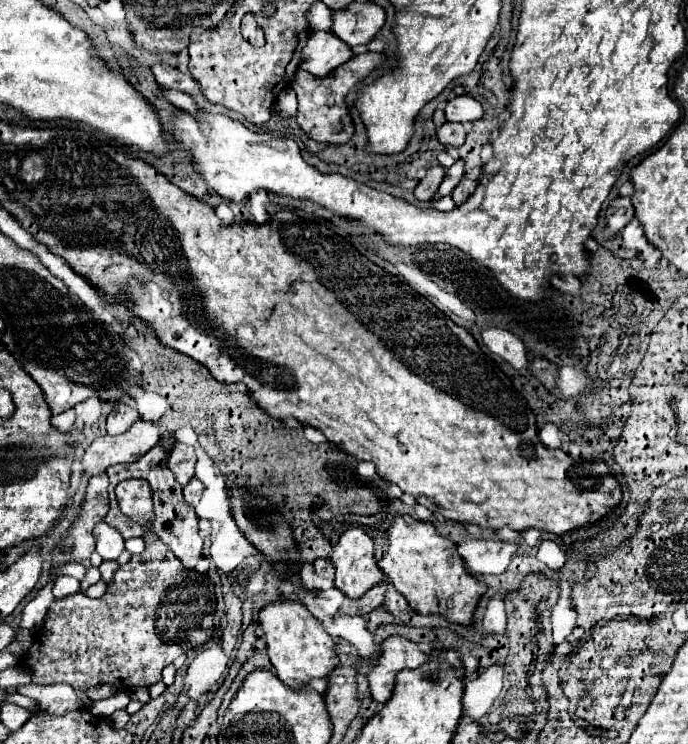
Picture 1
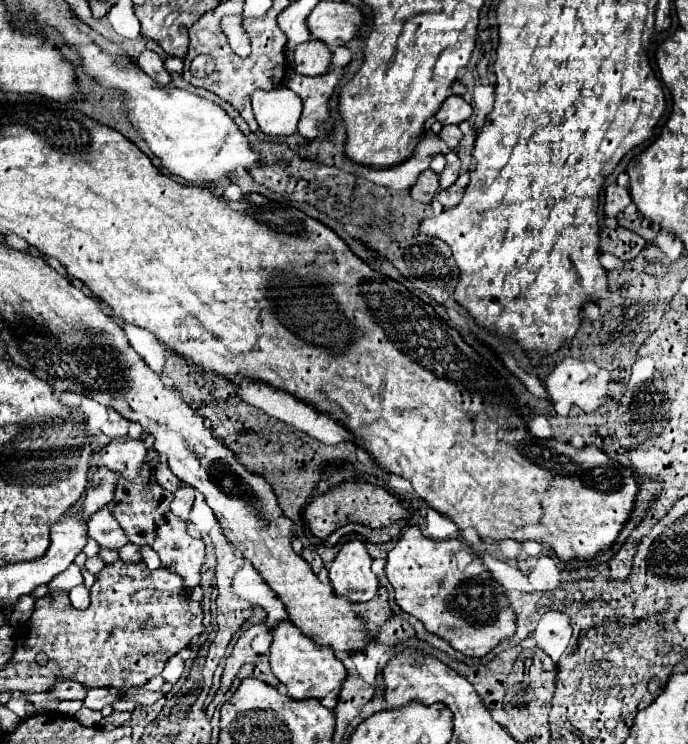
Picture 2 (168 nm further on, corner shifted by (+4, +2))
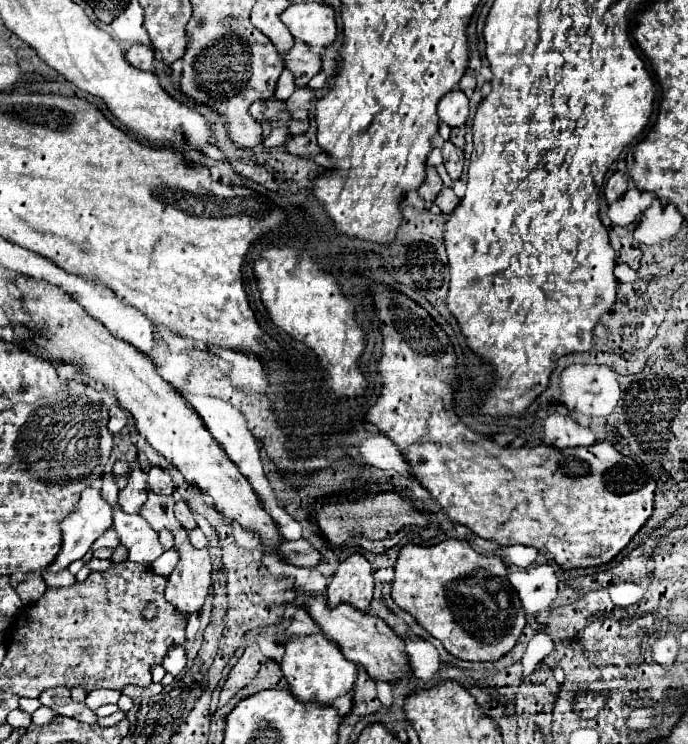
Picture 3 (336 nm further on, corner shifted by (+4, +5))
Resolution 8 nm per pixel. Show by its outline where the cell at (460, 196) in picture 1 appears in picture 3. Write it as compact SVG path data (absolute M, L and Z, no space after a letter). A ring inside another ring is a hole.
M443 188L441 192L439 192L439 196L435 198L435 204L441 208L441 212L451 212L457 204L459 204L459 198L455 196L455 192L453 192L453 188Z

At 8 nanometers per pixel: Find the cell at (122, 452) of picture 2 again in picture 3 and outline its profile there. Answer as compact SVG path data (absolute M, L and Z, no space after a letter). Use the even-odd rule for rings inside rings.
M131 466L127 472L127 486L119 490L119 506L129 514L137 514L143 500L147 500L147 476L139 466Z

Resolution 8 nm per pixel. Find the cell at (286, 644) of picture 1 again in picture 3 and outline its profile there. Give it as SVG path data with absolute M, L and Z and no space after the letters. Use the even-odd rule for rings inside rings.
M309 634L309 636L293 636L285 642L285 654L283 654L283 660L281 660L281 670L283 670L283 676L285 680L289 682L289 688L291 688L291 694L301 700L301 702L313 702L317 700L319 704L331 704L335 698L347 694L355 680L357 680L357 666L349 660L343 658L339 646L331 640L327 640L323 634Z

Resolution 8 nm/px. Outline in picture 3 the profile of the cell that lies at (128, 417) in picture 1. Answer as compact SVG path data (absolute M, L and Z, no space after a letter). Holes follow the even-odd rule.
M111 406L111 410L109 410L109 424L107 424L109 432L113 432L113 434L121 432L121 428L127 422L129 422L129 414L121 406Z

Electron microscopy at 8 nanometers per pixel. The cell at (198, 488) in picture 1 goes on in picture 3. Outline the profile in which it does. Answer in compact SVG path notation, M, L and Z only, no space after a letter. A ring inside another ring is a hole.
M181 500L181 502L175 504L175 518L177 518L177 520L181 522L181 526L187 528L187 530L191 530L191 528L197 526L197 524L195 524L195 518L193 518L193 514L191 514L191 510L189 510L189 506L187 506L185 500Z

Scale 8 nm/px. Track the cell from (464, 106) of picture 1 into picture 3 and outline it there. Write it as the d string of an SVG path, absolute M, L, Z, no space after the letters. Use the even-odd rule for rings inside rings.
M453 90L439 100L437 114L449 126L463 126L469 116L469 98L461 90Z

